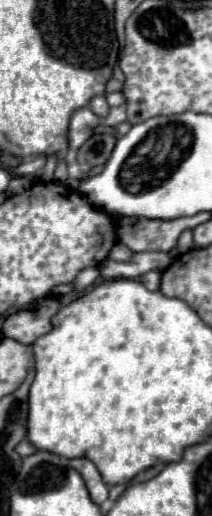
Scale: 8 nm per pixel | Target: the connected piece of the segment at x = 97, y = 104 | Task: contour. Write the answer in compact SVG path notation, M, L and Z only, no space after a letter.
M96 95L96 97L92 97L90 99L90 103L88 103L88 107L98 115L98 117L106 117L108 115L108 103L106 103L106 99L102 97L102 95Z

